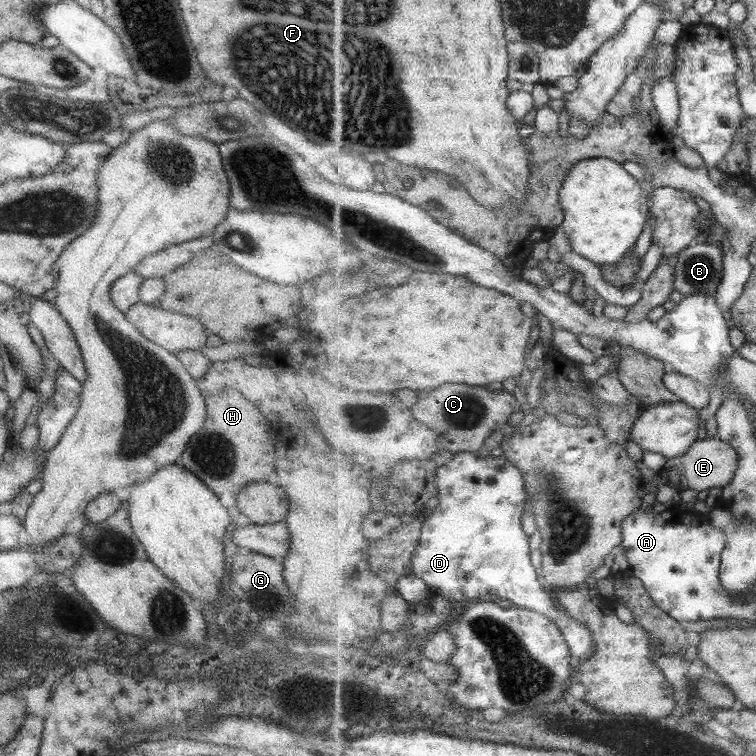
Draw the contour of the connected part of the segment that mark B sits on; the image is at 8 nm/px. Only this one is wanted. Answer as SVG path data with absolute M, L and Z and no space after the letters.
M693 243L675 259L675 288L683 296L697 292L716 295L724 277L724 251L720 244Z

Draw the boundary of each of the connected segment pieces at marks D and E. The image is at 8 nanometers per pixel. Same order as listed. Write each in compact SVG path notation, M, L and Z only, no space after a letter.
M484 452L456 453L448 463L445 463L438 468L436 484L438 488L437 497L439 498L439 504L433 509L432 513L424 519L422 535L412 558L414 574L425 580L430 588L439 588L439 592L441 592L445 598L457 601L465 600L466 598L470 603L477 600L487 601L493 596L493 599L503 598L514 603L517 607L523 607L525 609L537 611L539 614L544 614L549 620L554 621L554 623L561 628L561 632L563 632L564 637L568 641L571 654L574 656L575 660L587 660L587 658L591 658L593 652L595 652L595 639L593 639L593 633L589 631L587 625L575 620L575 618L571 617L571 615L563 610L561 606L558 606L550 588L544 583L541 575L537 572L536 566L533 565L531 558L531 544L529 542L530 538L529 535L527 535L527 531L523 529L523 514L525 514L525 506L527 506L527 496L529 496L529 493L527 493L527 489L525 489L526 483L523 473L517 468L517 465L513 465L513 463L503 454L499 457L493 457Z
M702 436L691 445L687 454L668 459L661 472L661 478L663 485L669 484L669 487L678 491L693 489L703 494L709 488L727 487L735 477L738 464L739 452L729 442L723 442L718 438L706 439Z

